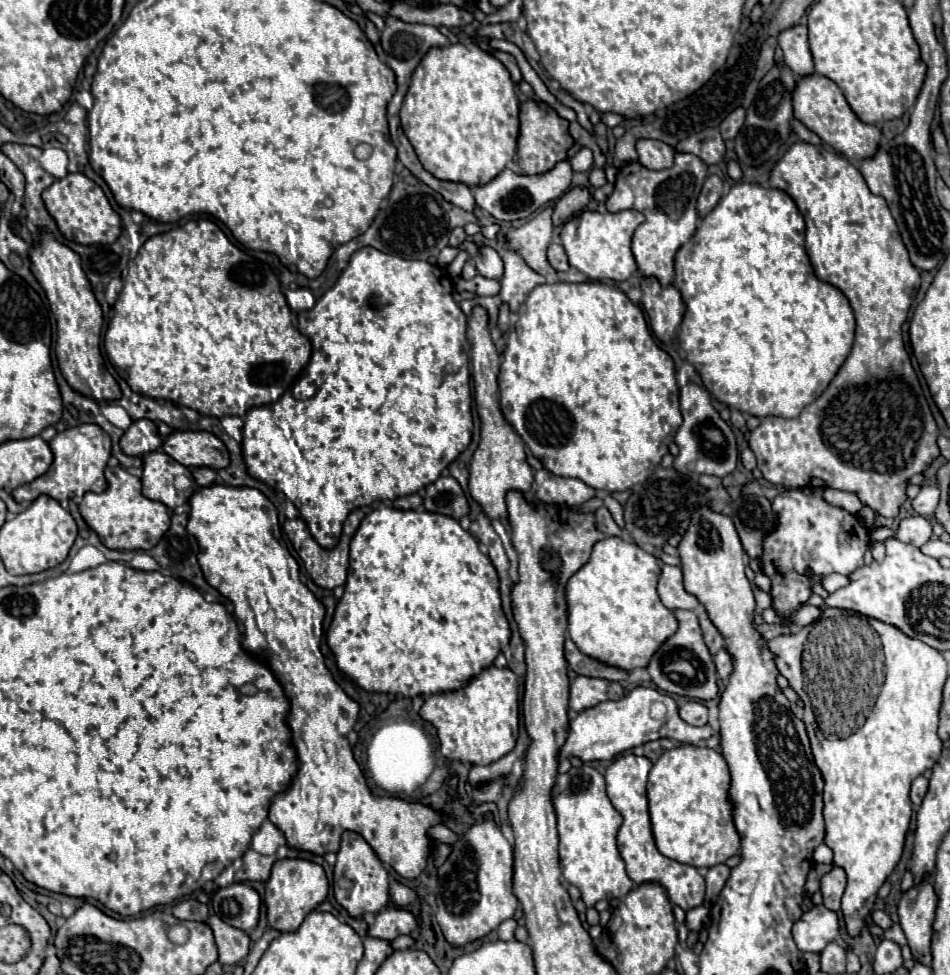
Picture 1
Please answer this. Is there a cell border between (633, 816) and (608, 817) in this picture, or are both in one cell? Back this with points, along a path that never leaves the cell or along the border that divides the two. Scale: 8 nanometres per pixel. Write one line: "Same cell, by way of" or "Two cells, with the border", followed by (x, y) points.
Two cells, with the border (603, 772), (608, 798), (612, 802), (612, 806), (616, 808), (623, 818), (622, 827), (617, 835), (617, 847), (624, 859), (626, 871)

